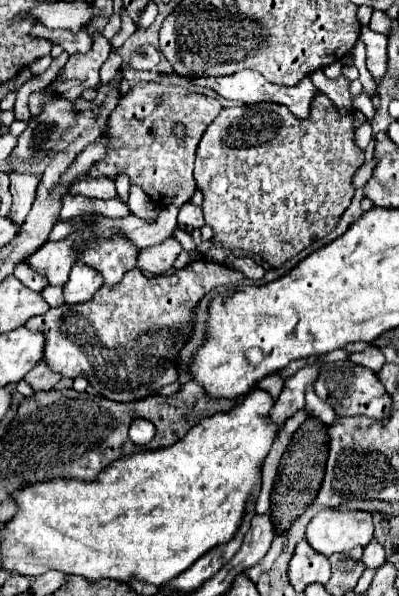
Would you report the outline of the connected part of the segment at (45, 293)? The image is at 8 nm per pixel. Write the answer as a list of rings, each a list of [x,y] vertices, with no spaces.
[[[48,285],[46,289],[40,291],[44,301],[48,305],[62,305],[64,303],[64,297],[62,297],[62,287],[54,287],[54,285]]]

